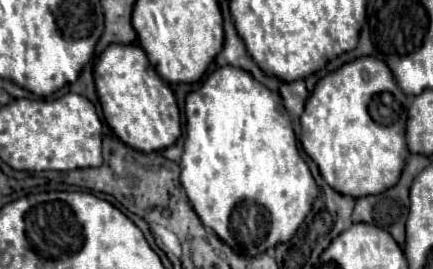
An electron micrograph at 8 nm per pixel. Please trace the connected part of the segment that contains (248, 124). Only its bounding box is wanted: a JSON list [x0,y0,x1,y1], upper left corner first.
[181,66,317,252]

